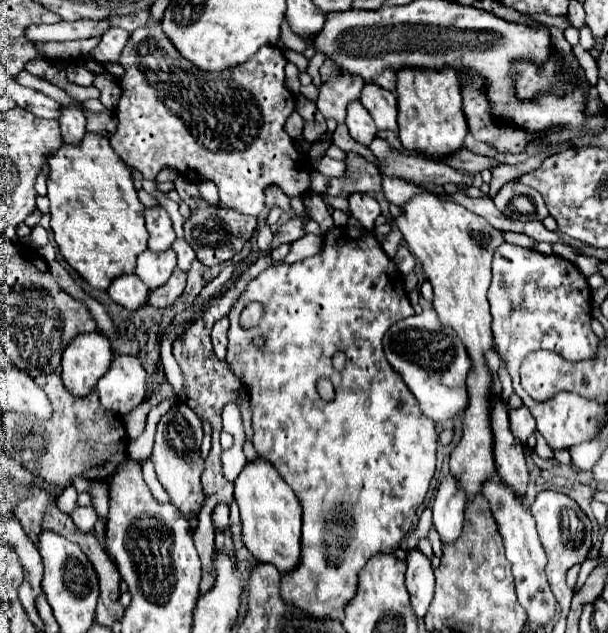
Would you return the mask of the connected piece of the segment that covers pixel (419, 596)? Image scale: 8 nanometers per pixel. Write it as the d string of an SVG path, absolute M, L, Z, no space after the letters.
M413 547L407 553L407 579L405 579L407 591L411 595L411 605L413 611L419 617L425 617L429 603L433 599L433 587L435 587L435 577L431 569L431 561L419 551L419 547Z

